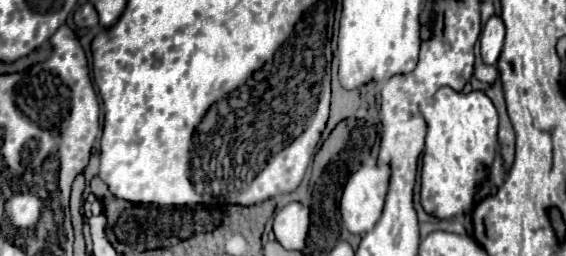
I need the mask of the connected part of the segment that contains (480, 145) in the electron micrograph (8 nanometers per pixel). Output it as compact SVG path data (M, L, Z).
M450 87L438 89L436 95L420 107L420 111L428 123L426 147L424 147L424 159L422 159L422 191L420 191L422 207L430 215L452 219L474 207L476 185L488 175L486 167L492 165L494 151L498 145L498 139L496 139L498 113L492 101L482 91L472 91L466 95L466 93L456 93Z

